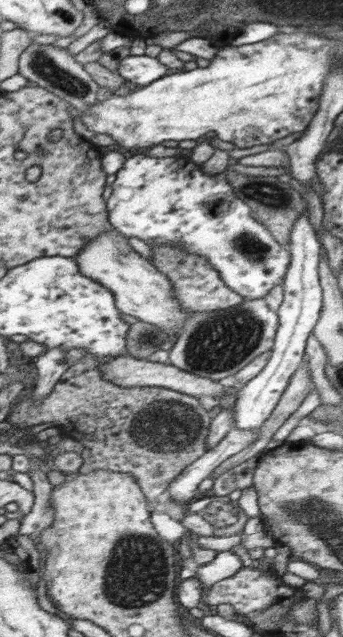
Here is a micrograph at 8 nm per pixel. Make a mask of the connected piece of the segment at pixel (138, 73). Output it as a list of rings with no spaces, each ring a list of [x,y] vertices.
[[[129,55],[120,60],[116,72],[123,78],[144,87],[167,74],[167,69],[157,57]]]

